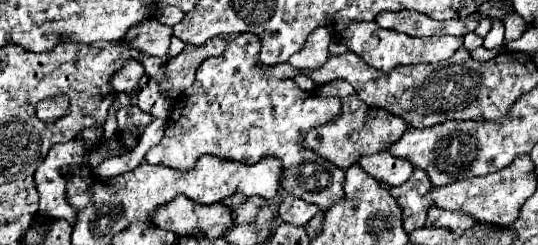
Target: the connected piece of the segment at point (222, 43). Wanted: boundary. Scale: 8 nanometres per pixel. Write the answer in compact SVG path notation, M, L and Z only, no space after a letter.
M210 38L208 42L204 42L204 46L186 46L184 52L186 50L204 50L204 52L208 52L208 56L220 56L220 54L224 54L226 46L228 46L228 42L224 38Z

